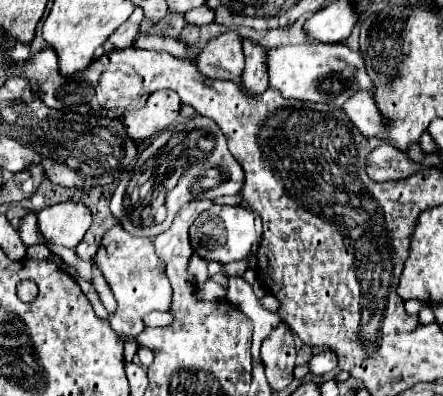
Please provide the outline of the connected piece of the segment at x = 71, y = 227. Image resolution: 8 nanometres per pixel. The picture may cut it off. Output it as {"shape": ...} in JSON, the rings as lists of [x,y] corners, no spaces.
{"shape":[[[57,203],[39,211],[37,219],[45,243],[73,249],[91,225],[91,211],[83,203]]]}

